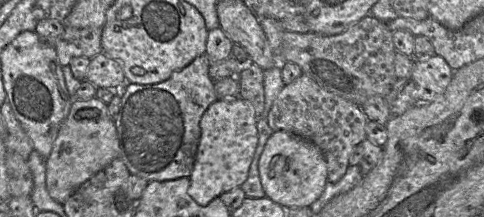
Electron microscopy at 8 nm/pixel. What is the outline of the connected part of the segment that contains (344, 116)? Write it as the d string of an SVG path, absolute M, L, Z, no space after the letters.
M305 74L283 87L273 102L266 119L273 132L285 131L317 145L324 154L327 164L327 181L330 183L337 183L344 176L349 167L349 157L353 149L367 138L365 126L368 119L361 107L324 90Z

